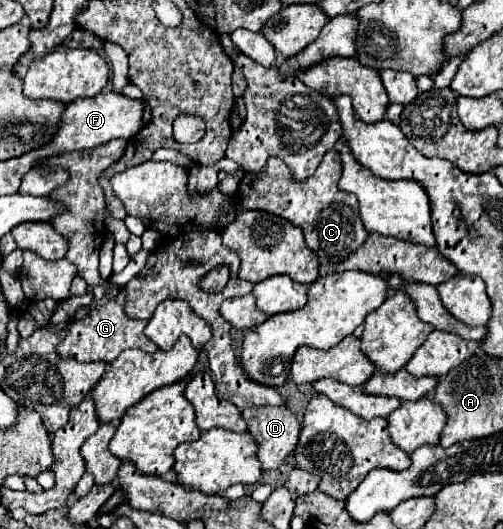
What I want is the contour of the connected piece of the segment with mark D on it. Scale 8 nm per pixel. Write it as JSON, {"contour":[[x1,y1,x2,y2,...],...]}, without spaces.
{"contour":[[249,408,243,412,249,432,259,442,259,460,263,470,279,468,293,448,301,426,289,408]]}

